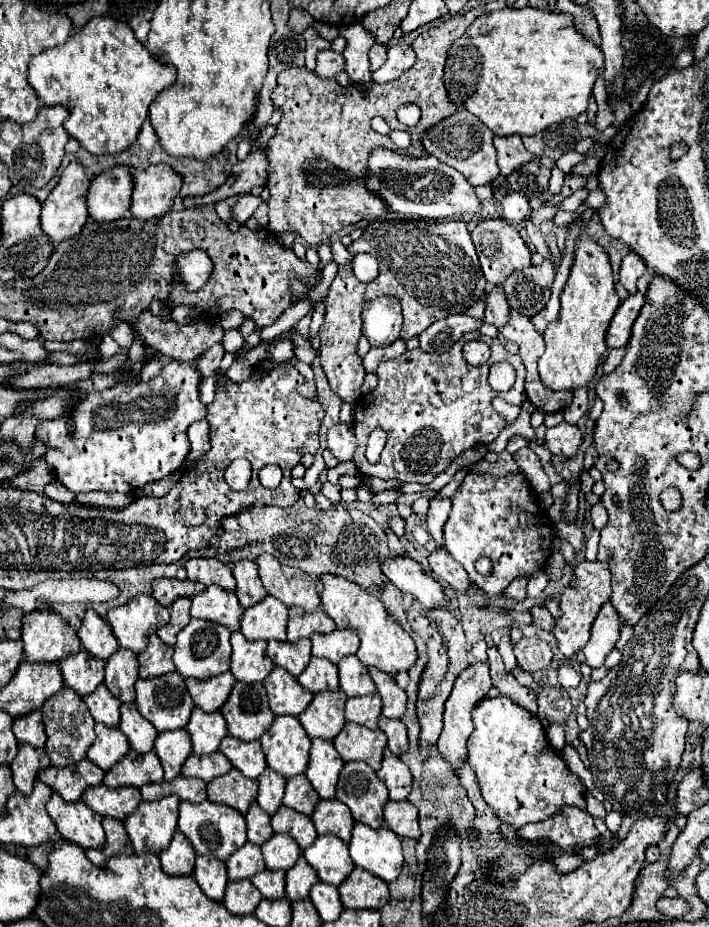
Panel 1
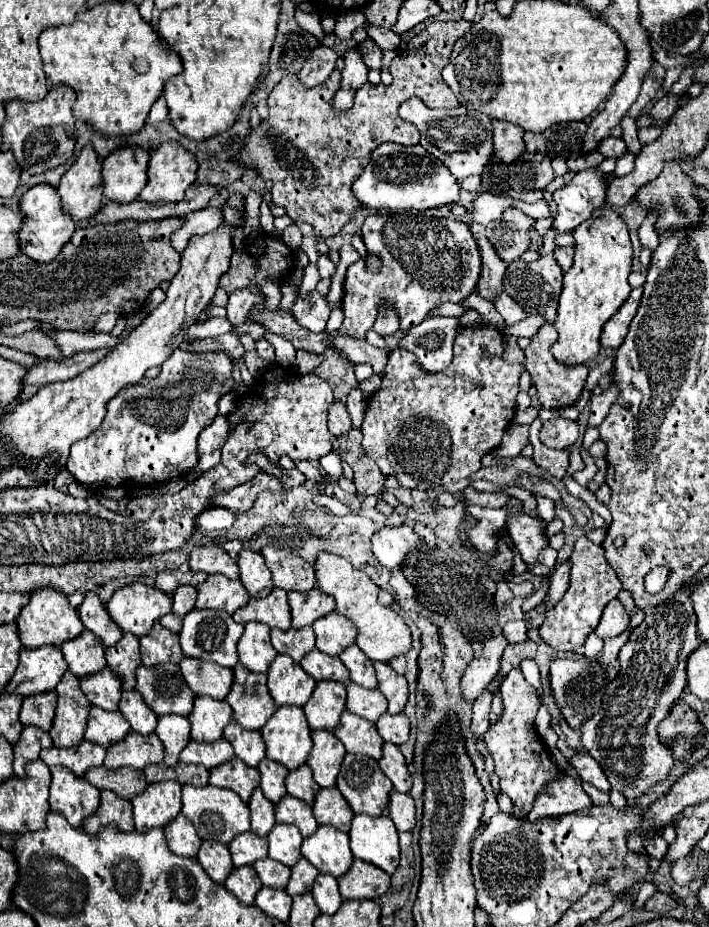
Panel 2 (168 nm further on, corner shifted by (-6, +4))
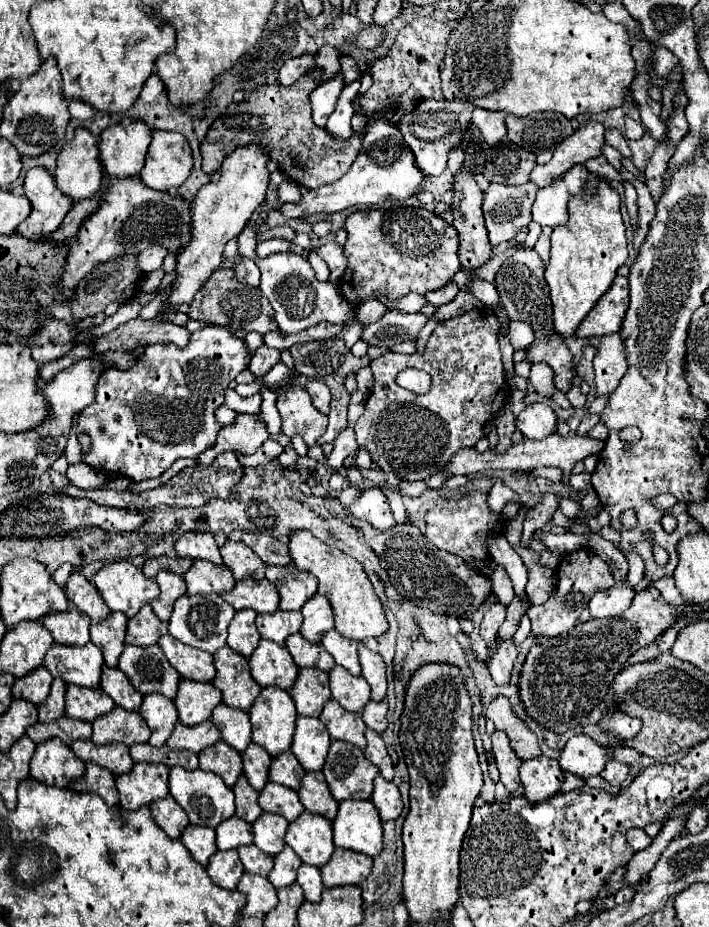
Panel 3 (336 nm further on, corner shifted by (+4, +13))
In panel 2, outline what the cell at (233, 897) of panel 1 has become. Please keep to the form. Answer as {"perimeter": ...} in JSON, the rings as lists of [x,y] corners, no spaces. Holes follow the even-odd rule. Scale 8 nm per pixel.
{"perimeter":[[[251,865],[243,867],[233,867],[231,875],[225,879],[227,891],[231,891],[241,903],[251,905],[255,901],[257,891],[261,889],[261,881]]]}

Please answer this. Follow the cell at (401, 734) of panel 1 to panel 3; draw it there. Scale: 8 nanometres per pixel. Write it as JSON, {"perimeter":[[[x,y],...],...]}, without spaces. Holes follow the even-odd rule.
{"perimeter":[[[371,700],[371,702],[367,702],[367,706],[363,708],[363,722],[369,726],[369,728],[373,728],[375,732],[385,732],[385,728],[387,728],[387,700],[383,700],[383,702],[375,702],[375,700]]]}

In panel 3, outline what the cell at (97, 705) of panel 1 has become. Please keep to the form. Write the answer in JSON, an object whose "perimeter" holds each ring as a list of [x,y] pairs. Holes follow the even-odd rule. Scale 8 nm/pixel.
{"perimeter":[[[53,644],[47,652],[43,666],[53,674],[63,678],[67,684],[85,686],[85,688],[99,688],[101,670],[105,666],[103,656],[95,644],[79,646],[61,646]]]}

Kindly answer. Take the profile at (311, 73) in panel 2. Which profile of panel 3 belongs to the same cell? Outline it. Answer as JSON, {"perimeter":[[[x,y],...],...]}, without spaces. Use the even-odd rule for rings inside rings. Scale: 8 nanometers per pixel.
{"perimeter":[[[303,54],[287,60],[279,70],[279,84],[285,84],[285,86],[295,84],[303,74],[309,72],[309,68],[313,68],[313,60],[315,60],[315,54]]]}

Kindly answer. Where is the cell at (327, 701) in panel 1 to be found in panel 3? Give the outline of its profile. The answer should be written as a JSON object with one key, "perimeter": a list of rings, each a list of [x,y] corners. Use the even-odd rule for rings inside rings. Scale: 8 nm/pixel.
{"perimeter":[[[301,668],[291,688],[299,716],[321,716],[325,702],[331,698],[329,676],[317,668]]]}

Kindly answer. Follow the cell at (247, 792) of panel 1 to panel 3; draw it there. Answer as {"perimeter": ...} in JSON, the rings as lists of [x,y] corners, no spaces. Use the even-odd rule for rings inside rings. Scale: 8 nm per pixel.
{"perimeter":[[[219,740],[217,746],[209,746],[199,752],[199,768],[219,774],[223,782],[233,788],[237,778],[243,774],[243,760],[237,750]]]}

